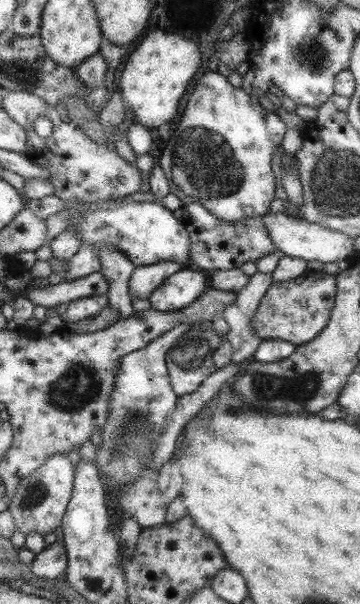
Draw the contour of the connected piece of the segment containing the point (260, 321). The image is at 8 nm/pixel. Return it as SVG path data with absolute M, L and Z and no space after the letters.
M308 270L300 278L274 282L255 313L255 334L262 340L285 340L298 346L315 340L331 320L338 292L337 275L323 270Z

